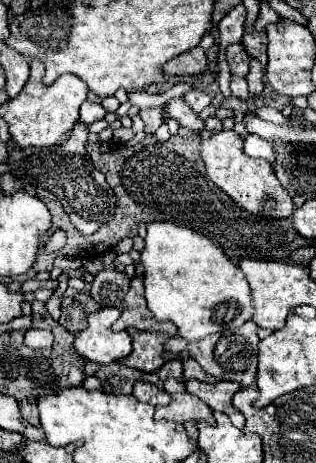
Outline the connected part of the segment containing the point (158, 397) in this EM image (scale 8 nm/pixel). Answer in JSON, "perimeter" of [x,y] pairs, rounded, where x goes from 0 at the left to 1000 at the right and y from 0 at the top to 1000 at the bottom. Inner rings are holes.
{"perimeter":[[[437,823],[424,832],[424,857],[437,866],[475,870],[475,875],[532,875],[538,870],[538,853],[525,844],[506,844],[494,832],[456,827],[456,823]]]}

